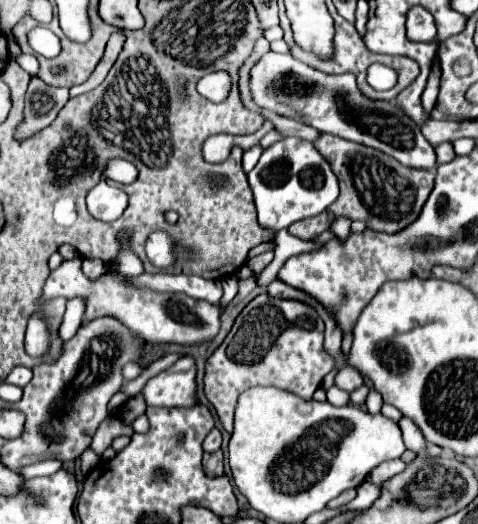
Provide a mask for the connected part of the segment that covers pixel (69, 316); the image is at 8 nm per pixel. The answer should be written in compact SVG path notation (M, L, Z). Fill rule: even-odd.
M73 298L67 302L67 312L65 312L65 318L63 318L63 324L59 328L59 336L63 340L69 340L75 336L77 328L81 326L83 322L83 314L85 314L85 298Z

